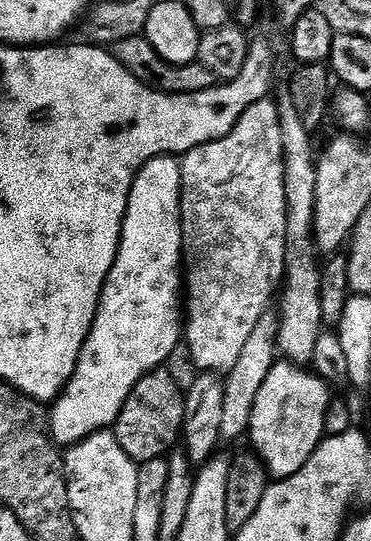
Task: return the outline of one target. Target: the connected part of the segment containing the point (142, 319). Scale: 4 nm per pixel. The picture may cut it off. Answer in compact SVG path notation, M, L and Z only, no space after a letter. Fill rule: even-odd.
M162 156L152 158L150 162L138 172L137 178L133 181L133 188L129 193L129 207L123 215L123 223L121 226L121 246L117 249L117 259L113 265L113 273L109 274L105 281L105 291L101 294L101 304L97 309L97 319L93 322L93 331L88 334L87 348L83 356L90 355L89 363L84 360L78 365L75 375L75 385L70 384L65 387L60 395L59 411L52 411L50 419L51 436L61 448L72 448L77 443L82 442L91 434L96 434L99 430L112 427L116 423L117 418L121 415L123 404L127 400L127 396L135 388L135 384L145 374L150 374L152 370L164 367L165 362L173 354L173 349L183 342L183 258L181 262L181 253L187 250L187 230L181 227L181 206L183 210L183 179L181 177L181 162L173 156Z

